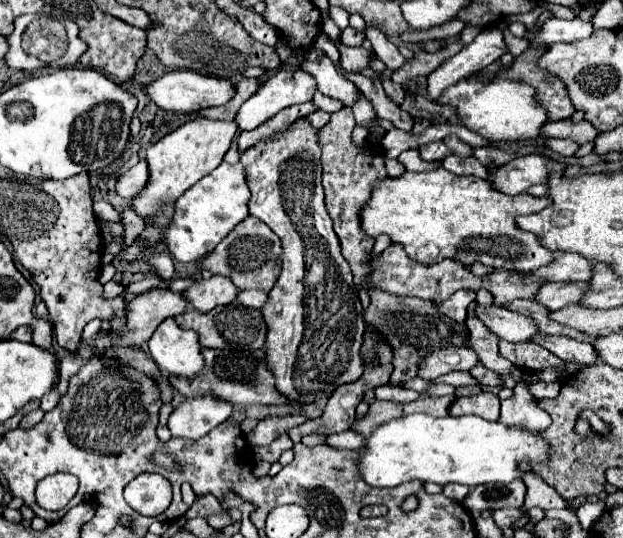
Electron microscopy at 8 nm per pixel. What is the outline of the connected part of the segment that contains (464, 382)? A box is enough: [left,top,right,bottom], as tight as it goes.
[432,371,479,387]

